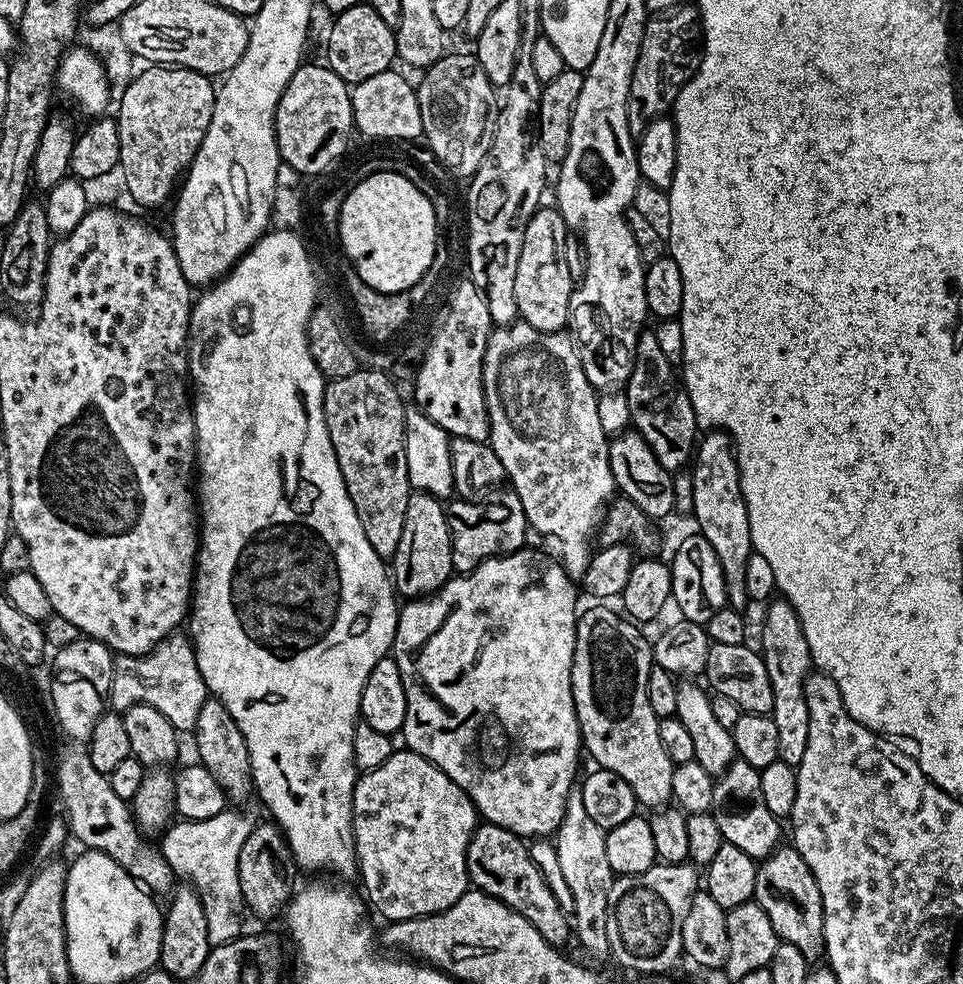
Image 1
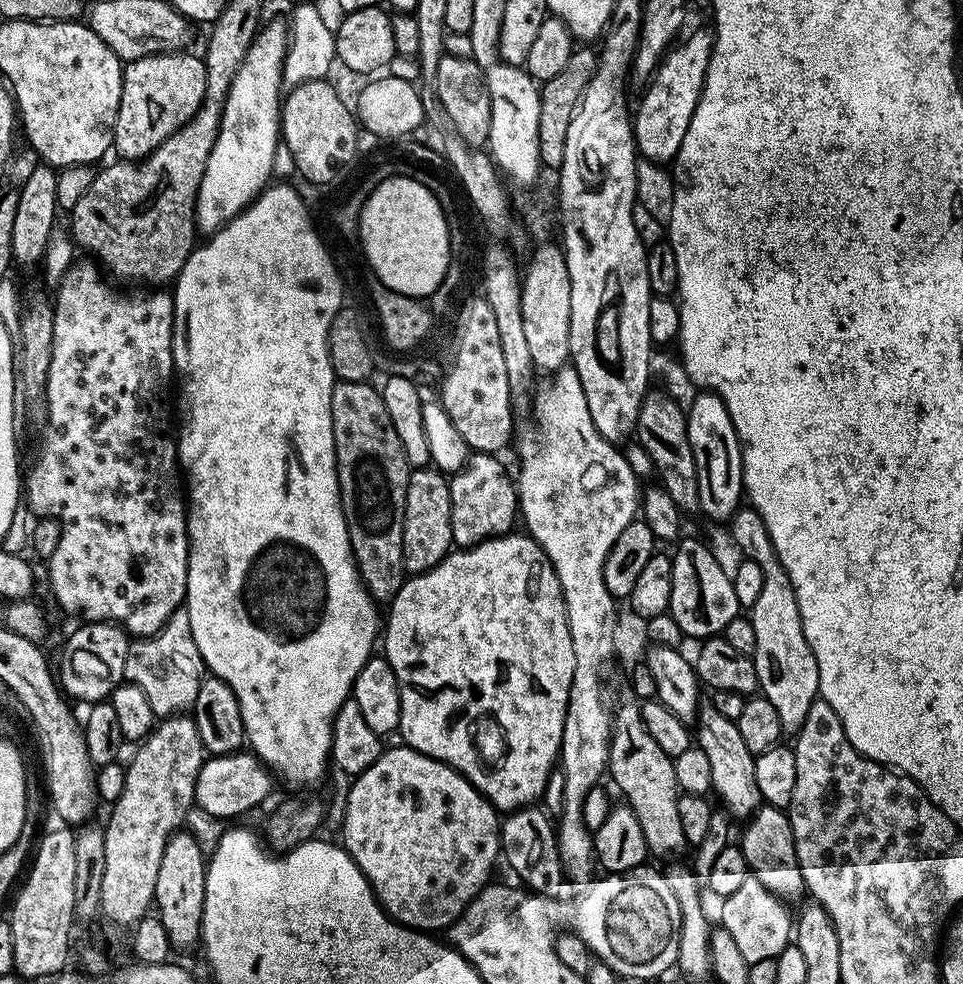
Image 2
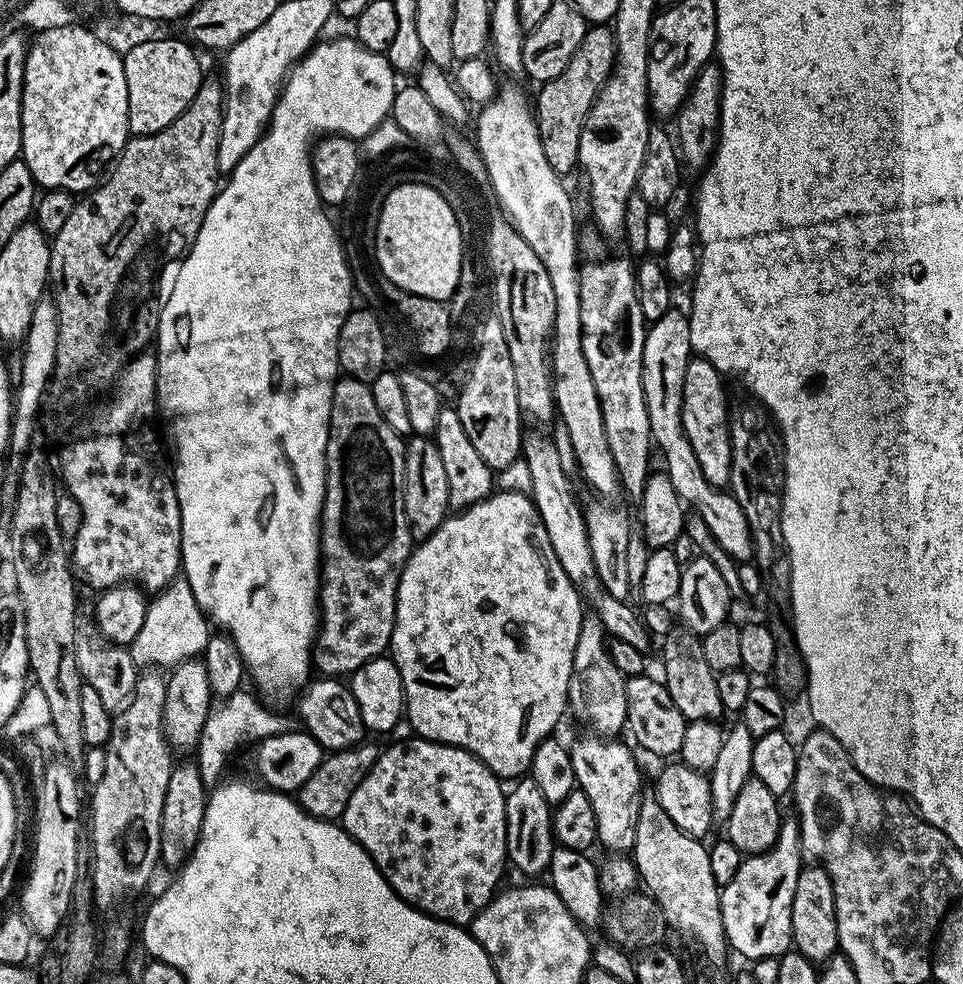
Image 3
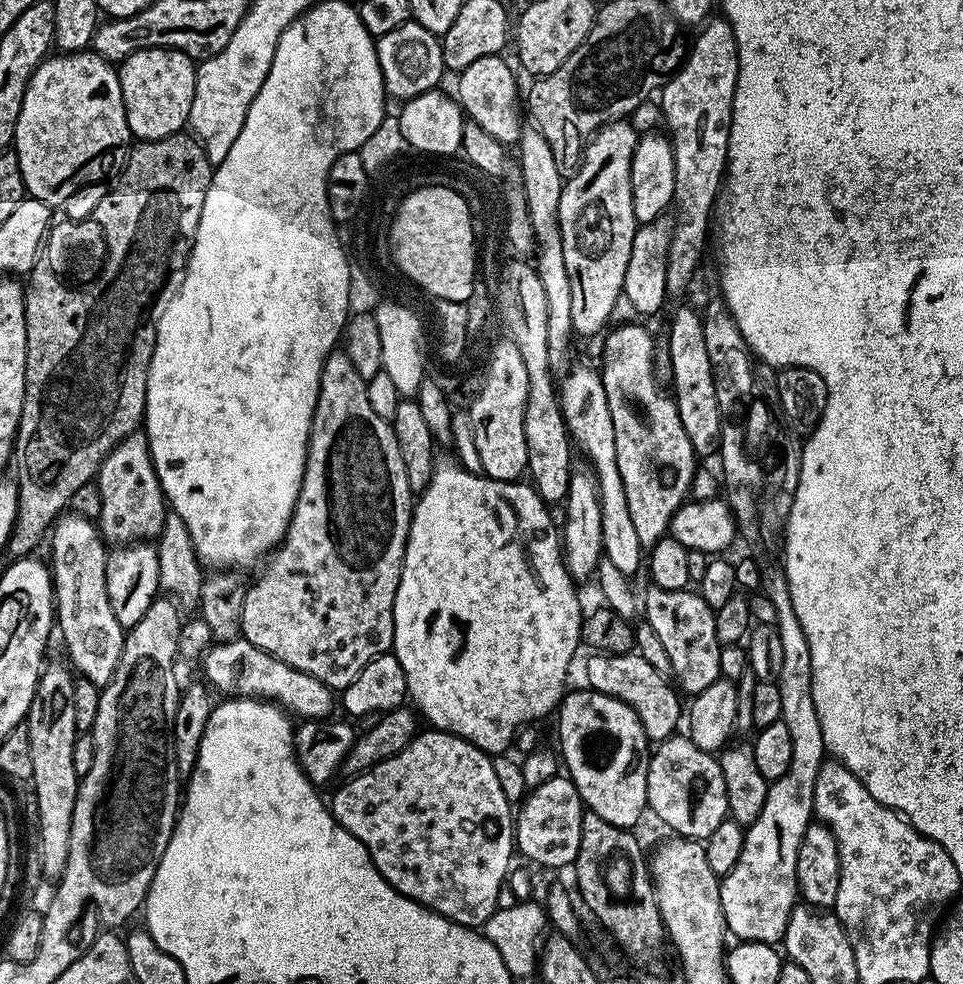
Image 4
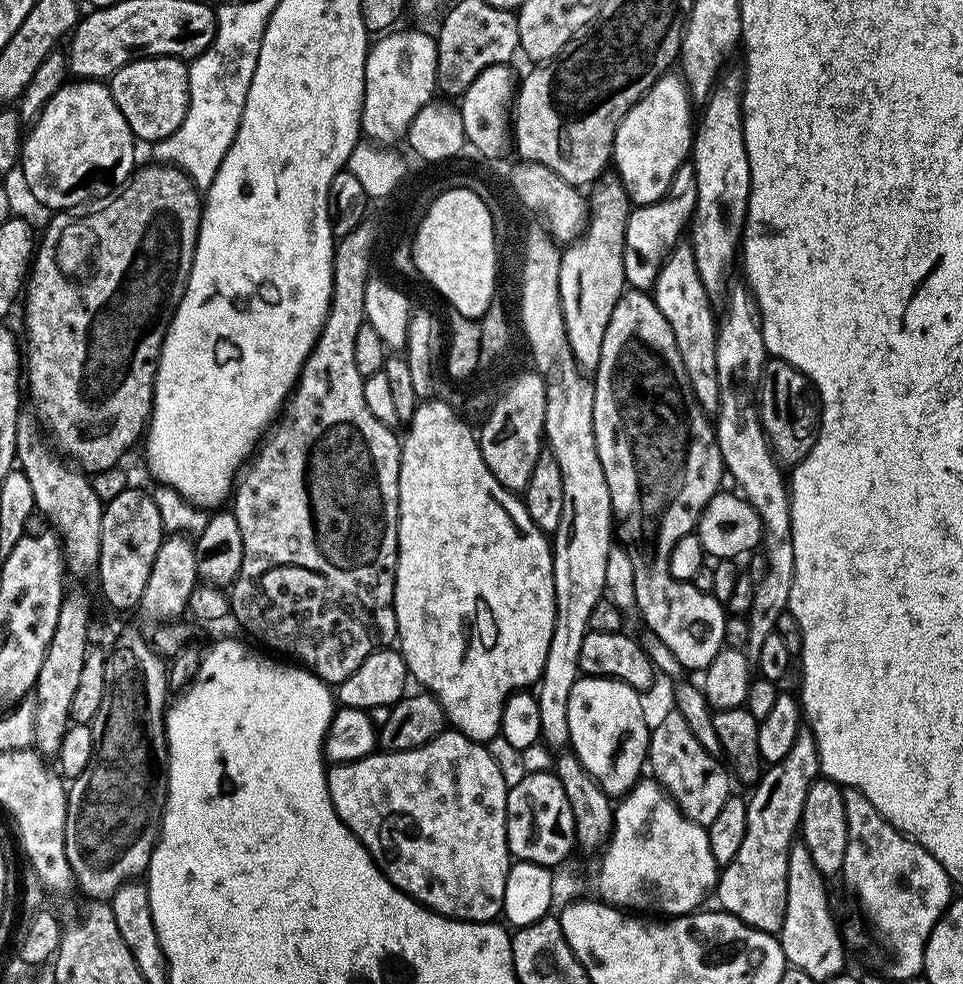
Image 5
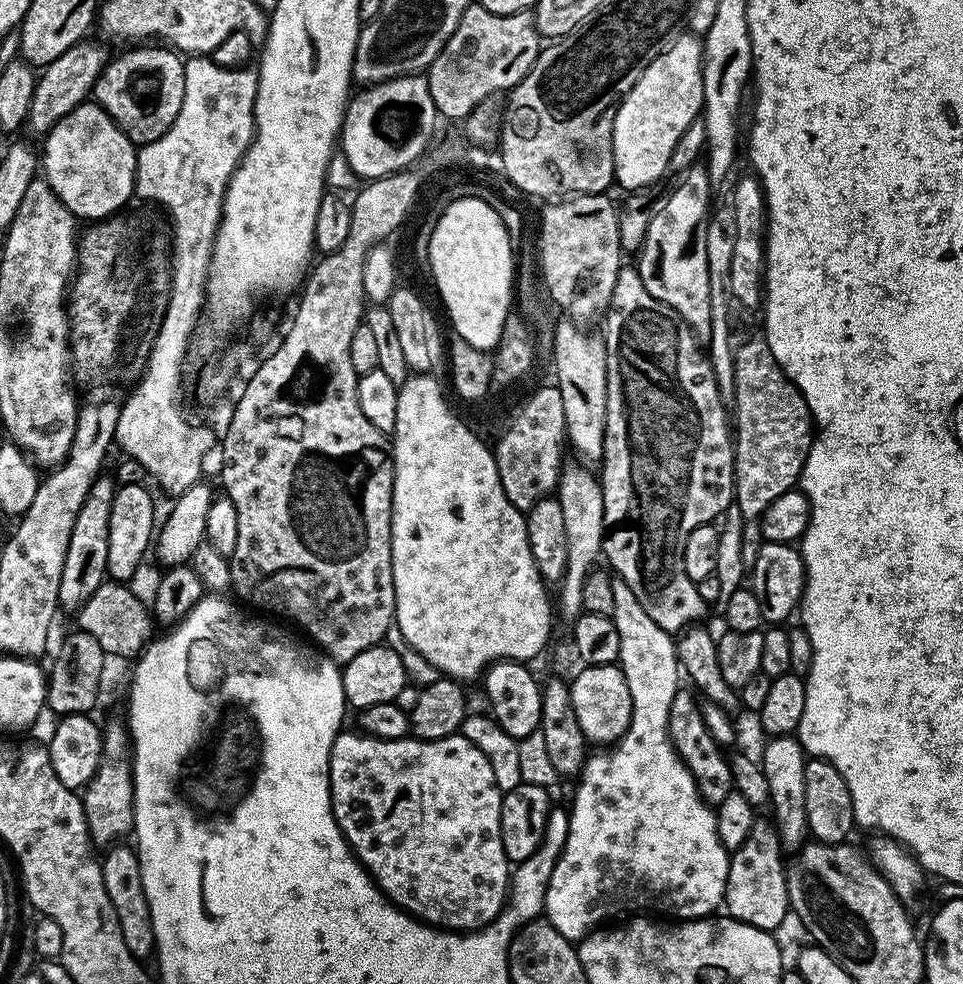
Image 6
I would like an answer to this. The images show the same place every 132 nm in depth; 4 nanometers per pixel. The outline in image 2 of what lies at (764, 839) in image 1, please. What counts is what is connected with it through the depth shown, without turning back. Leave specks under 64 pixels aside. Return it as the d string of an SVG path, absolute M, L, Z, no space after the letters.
M701 703L694 721L694 740L710 762L712 792L720 795L724 812L729 817L740 819L740 822L747 821L762 801L758 782L754 779L756 757L746 747L746 741L742 739L742 733L738 730L735 720L725 718L712 703Z

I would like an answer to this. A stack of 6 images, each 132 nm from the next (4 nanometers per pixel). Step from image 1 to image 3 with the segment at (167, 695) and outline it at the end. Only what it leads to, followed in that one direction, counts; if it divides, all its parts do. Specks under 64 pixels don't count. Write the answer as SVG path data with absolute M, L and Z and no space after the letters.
M177 578L147 601L142 630L130 645L132 660L137 666L147 666L152 670L171 670L182 662L203 657L209 635L210 621L198 606L190 582Z

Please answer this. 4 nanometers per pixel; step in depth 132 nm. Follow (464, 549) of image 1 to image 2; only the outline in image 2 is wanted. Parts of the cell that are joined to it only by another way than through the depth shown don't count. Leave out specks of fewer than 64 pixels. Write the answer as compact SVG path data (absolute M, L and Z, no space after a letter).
M473 451L463 469L451 477L450 530L452 542L457 549L473 548L484 540L492 540L513 531L512 523L518 520L518 488L504 473L499 455Z

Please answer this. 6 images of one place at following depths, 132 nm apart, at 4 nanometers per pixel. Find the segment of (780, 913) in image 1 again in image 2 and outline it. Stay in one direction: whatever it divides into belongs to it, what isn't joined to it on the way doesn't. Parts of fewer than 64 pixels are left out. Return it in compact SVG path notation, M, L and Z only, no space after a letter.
M761 803L760 807L748 817L743 828L744 833L738 840L738 846L746 858L749 873L754 874L754 879L762 882L762 886L766 886L766 890L770 890L770 894L774 894L779 900L803 901L806 889L794 846L794 830L790 826L787 811Z

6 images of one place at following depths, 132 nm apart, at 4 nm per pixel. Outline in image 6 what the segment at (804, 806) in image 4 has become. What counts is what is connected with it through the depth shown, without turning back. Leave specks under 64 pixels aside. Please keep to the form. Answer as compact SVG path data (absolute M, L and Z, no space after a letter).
M764 818L757 819L756 824L750 830L750 838L746 838L746 842L742 842L739 850L731 853L724 904L727 915L731 919L741 920L764 932L775 933L776 927L787 916L790 916L788 877L785 861L780 861L782 851L775 823L768 820L767 822L764 821Z

